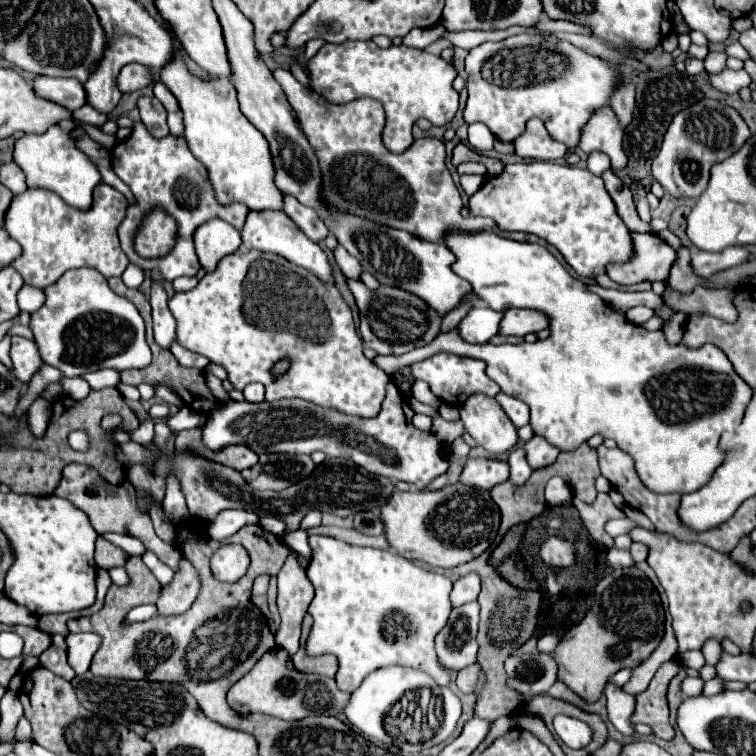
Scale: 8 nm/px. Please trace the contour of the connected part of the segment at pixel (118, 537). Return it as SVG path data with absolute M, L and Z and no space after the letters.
M101 534L101 536L105 540L109 540L111 544L123 548L129 556L141 556L145 552L143 544L137 538L133 538L133 536L125 536L125 534Z

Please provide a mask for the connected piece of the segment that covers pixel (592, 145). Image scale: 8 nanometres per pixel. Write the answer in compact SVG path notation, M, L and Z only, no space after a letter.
M601 108L583 128L579 148L587 154L603 152L611 158L611 170L623 170L627 156L623 152L623 130L611 108Z

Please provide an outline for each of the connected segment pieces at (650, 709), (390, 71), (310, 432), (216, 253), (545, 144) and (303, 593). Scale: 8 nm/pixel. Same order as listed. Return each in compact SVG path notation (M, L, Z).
M677 658L661 664L661 668L655 672L647 689L635 697L636 706L631 716L632 723L651 726L653 734L663 740L671 740L675 734L673 726L669 724L669 708L665 694L669 680L677 674L679 668L681 662Z
M371 40L323 44L309 60L307 70L313 90L331 104L349 104L359 98L379 100L387 116L381 134L383 144L397 154L405 152L413 143L412 128L417 118L427 118L431 124L443 126L451 122L459 106L459 94L453 88L453 80L457 76L455 68L439 56L417 48L391 46L381 50Z
M391 382L381 412L371 420L325 410L297 398L259 404L229 400L223 402L217 412L209 412L201 440L215 452L233 444L247 446L255 454L313 454L321 450L327 456L353 460L357 466L377 476L385 476L393 482L409 482L423 490L433 478L447 472L449 458L445 458L447 454L443 452L441 442L430 431L417 430L411 424L411 418L413 410L407 404L407 398L403 398Z
M219 218L205 222L195 232L195 250L207 274L213 272L213 268L217 268L221 258L237 252L239 246L241 246L239 232Z
M531 118L527 122L525 134L517 138L513 146L519 158L531 158L531 160L557 160L567 152L565 144L549 138L544 123L539 118Z
M289 548L287 562L277 574L277 608L281 614L281 626L275 634L279 648L285 648L289 656L299 650L301 620L313 600L313 586L305 576L305 568L297 560L297 552Z

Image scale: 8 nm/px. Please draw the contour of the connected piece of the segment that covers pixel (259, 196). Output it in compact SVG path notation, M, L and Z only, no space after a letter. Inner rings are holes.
M175 58L161 70L161 82L167 84L167 88L173 92L173 96L179 100L179 106L183 110L183 124L185 124L185 140L189 144L189 150L197 160L201 160L209 172L209 180L213 184L215 196L219 204L233 204L241 202L249 210L283 210L281 208L281 196L283 192L273 184L273 160L269 152L269 144L265 136L241 114L237 94L229 78L215 78L209 82L203 82L189 74L185 62L181 58Z

